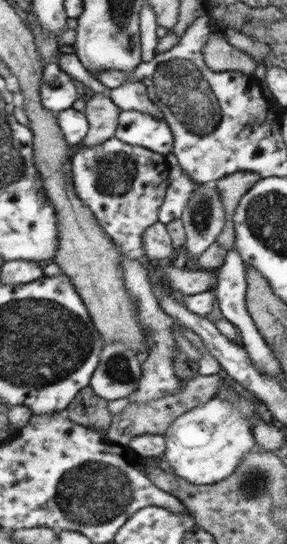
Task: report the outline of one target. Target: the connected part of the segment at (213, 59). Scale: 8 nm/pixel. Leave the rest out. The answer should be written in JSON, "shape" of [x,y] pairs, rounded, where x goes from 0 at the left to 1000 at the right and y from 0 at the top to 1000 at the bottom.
{"shape":[[[739,61],[725,79],[704,86],[704,99],[742,131],[836,131],[882,140],[892,131],[889,112],[794,81],[774,63]]]}

